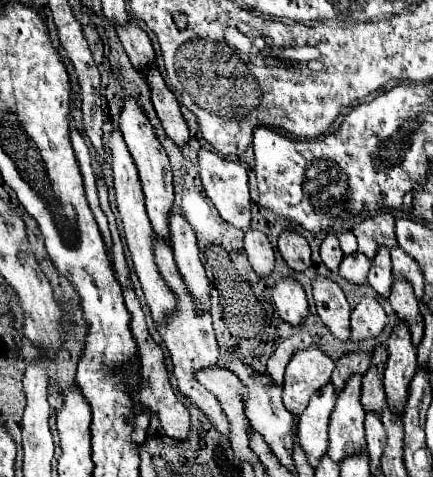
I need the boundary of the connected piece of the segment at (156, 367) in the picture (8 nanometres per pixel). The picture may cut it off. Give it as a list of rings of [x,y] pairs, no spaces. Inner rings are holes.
[[[97,176],[97,192],[99,192],[99,204],[109,220],[109,230],[111,230],[111,238],[113,238],[113,248],[111,248],[111,256],[113,256],[113,266],[115,266],[115,272],[117,272],[117,280],[123,288],[123,298],[125,298],[125,306],[127,310],[131,312],[131,332],[133,332],[133,338],[137,340],[137,346],[139,346],[139,360],[141,360],[141,372],[143,372],[143,388],[139,392],[141,396],[141,402],[145,406],[149,406],[157,416],[159,416],[159,422],[165,430],[167,436],[175,438],[175,440],[183,440],[187,434],[189,434],[189,410],[177,400],[171,384],[169,384],[169,374],[167,374],[167,368],[165,368],[165,358],[163,358],[163,350],[153,342],[153,338],[149,336],[147,332],[147,324],[145,324],[145,316],[143,316],[143,310],[141,310],[141,304],[135,296],[135,290],[133,290],[133,284],[131,284],[131,278],[129,278],[129,268],[127,268],[127,262],[125,262],[125,256],[123,256],[123,246],[121,246],[121,238],[119,238],[119,232],[117,232],[117,226],[115,226],[115,216],[109,208],[109,200],[107,200],[107,186],[103,182],[103,178]]]

